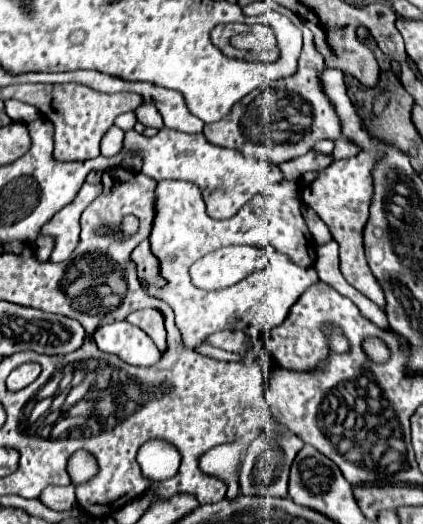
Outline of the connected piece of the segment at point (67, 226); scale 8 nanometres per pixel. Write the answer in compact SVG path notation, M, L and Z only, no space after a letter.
M84 182L82 184L82 190L78 192L78 196L68 204L64 206L44 228L42 228L42 234L46 236L54 236L56 240L56 248L50 256L52 262L62 262L66 260L72 250L78 246L78 234L80 234L80 214L82 210L102 194L102 186L94 186L94 184L88 184Z

